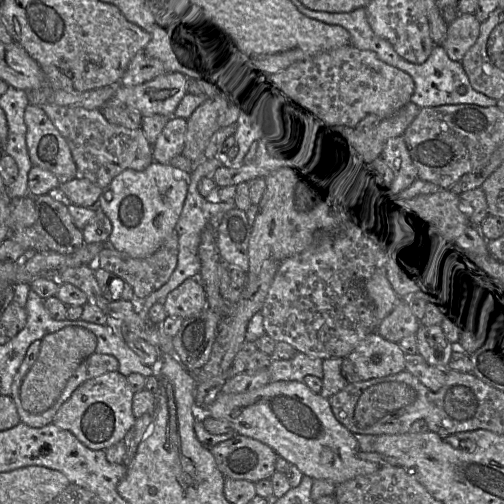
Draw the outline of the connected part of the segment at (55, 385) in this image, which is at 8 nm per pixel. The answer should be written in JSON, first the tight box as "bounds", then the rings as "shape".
{"bounds":[19,326,97,414],"shape":[[[67,326],[45,335],[39,355],[19,385],[19,399],[26,411],[37,414],[49,409],[58,399],[67,381],[80,364],[96,352],[97,338],[90,330],[80,326]]]}

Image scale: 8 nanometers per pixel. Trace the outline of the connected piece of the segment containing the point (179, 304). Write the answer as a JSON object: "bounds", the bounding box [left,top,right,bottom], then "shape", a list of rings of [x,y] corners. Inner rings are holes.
{"bounds":[163,278,207,318],"shape":[[[188,278],[167,295],[163,304],[168,315],[187,318],[207,307],[207,296],[198,278]]]}

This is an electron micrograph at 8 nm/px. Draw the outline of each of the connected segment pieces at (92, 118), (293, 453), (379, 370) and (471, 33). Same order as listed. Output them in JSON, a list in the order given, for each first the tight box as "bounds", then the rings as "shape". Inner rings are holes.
[{"bounds":[42,102,154,189],"shape":[[[49,102],[42,108],[66,139],[79,176],[103,189],[125,169],[143,170],[154,160],[152,144],[147,140],[142,128],[131,129],[112,124],[100,110]]]},{"bounds":[202,380,380,485],"shape":[[[279,380],[245,393],[220,394],[202,414],[229,421],[236,433],[270,446],[314,480],[331,480],[337,485],[380,468],[379,464],[357,456],[354,434],[336,419],[329,399],[314,393],[304,381]]]},{"bounds":[341,331,405,382],"shape":[[[377,331],[368,334],[357,347],[342,358],[341,371],[348,382],[398,373],[405,369],[404,352]]]},{"bounds":[442,13,480,62],"shape":[[[459,13],[448,23],[442,47],[452,61],[461,62],[467,51],[474,45],[480,30],[480,22],[473,14]]]}]

